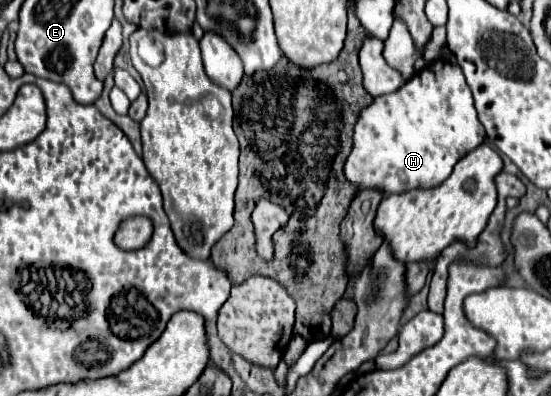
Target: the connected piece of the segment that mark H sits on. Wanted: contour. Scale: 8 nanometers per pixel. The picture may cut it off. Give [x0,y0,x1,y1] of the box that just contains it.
[345,59,485,193]

